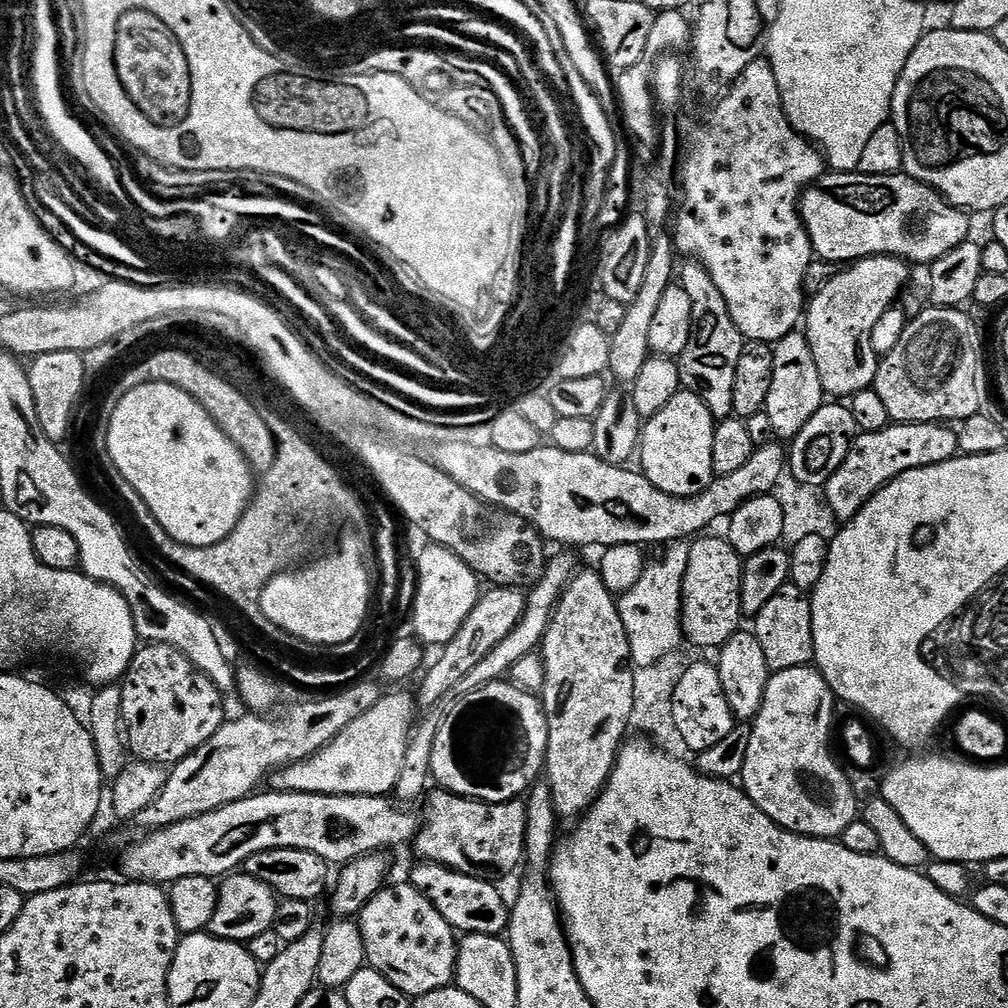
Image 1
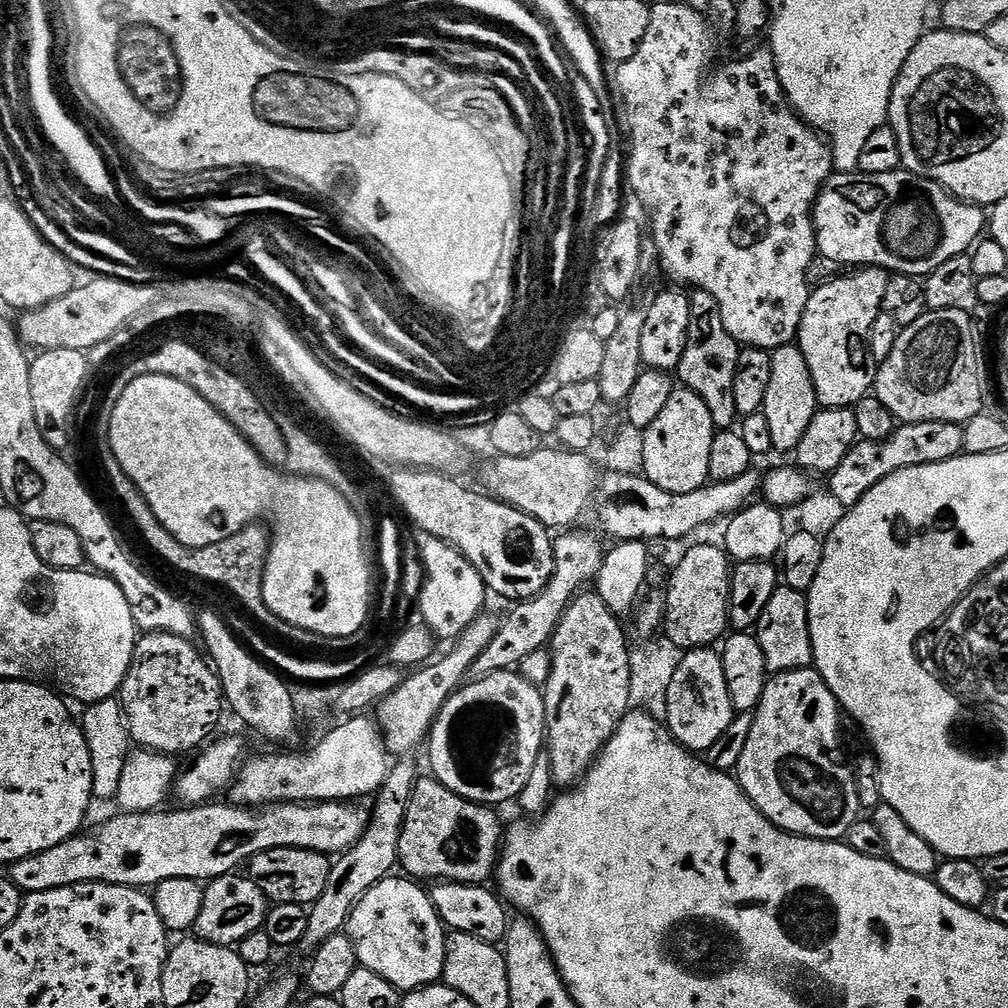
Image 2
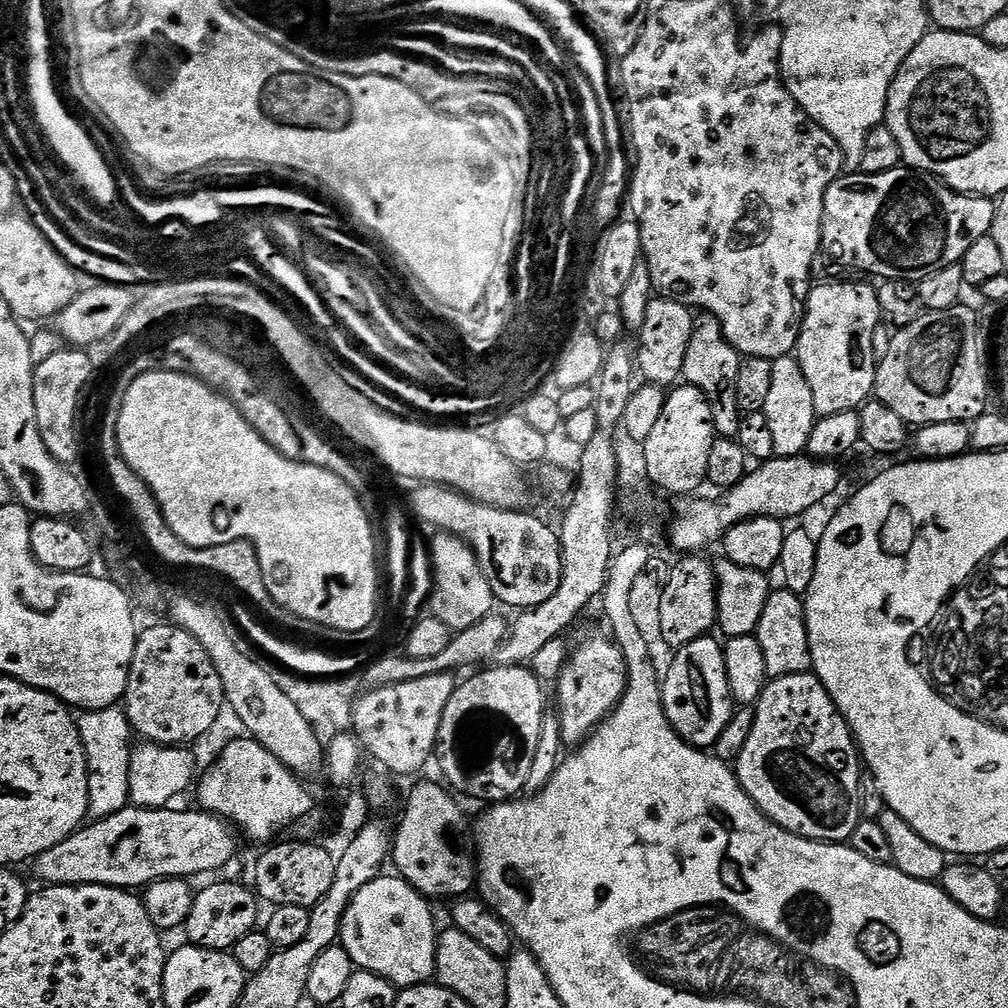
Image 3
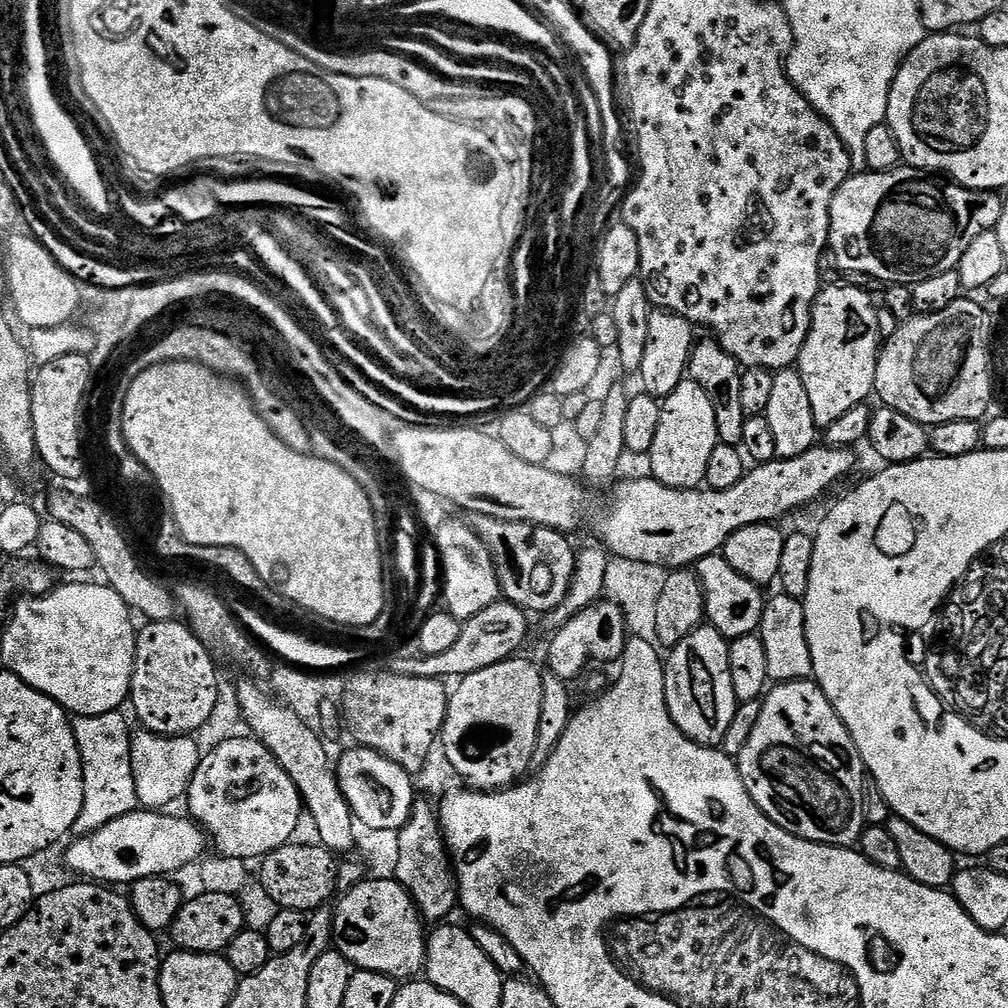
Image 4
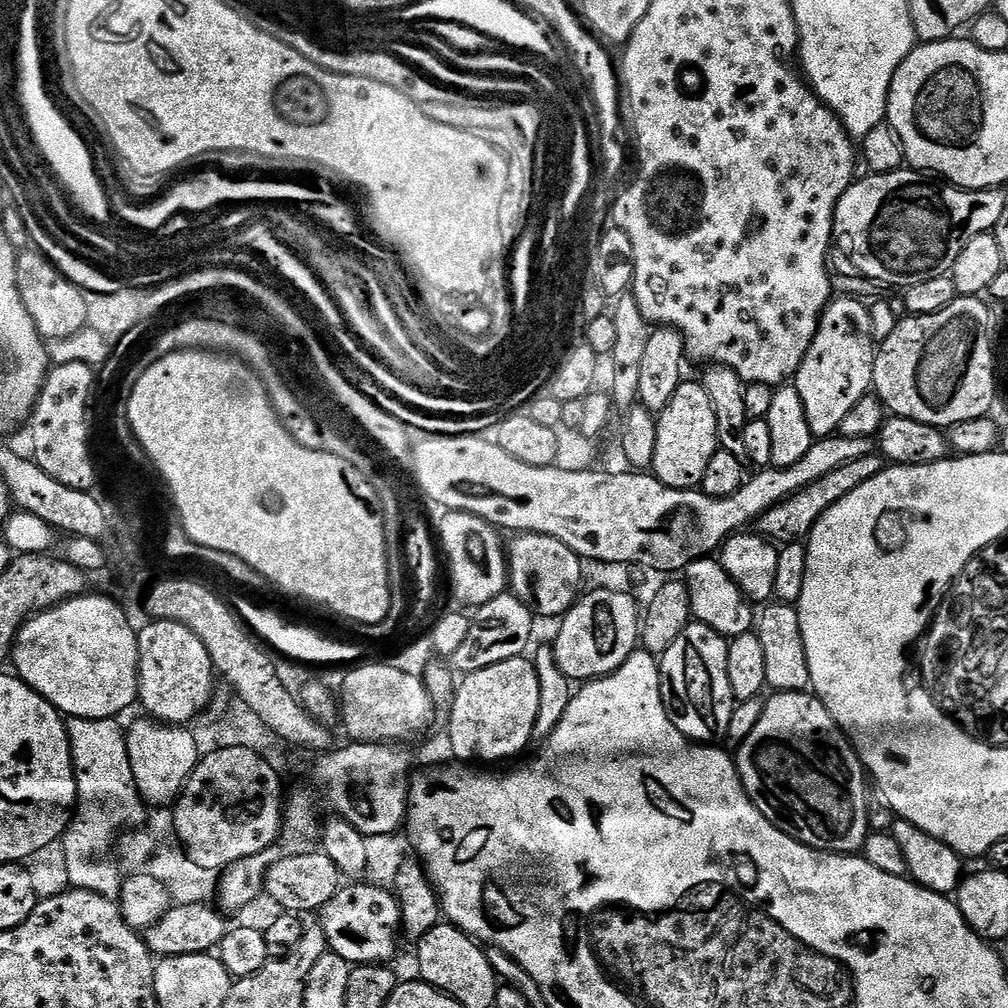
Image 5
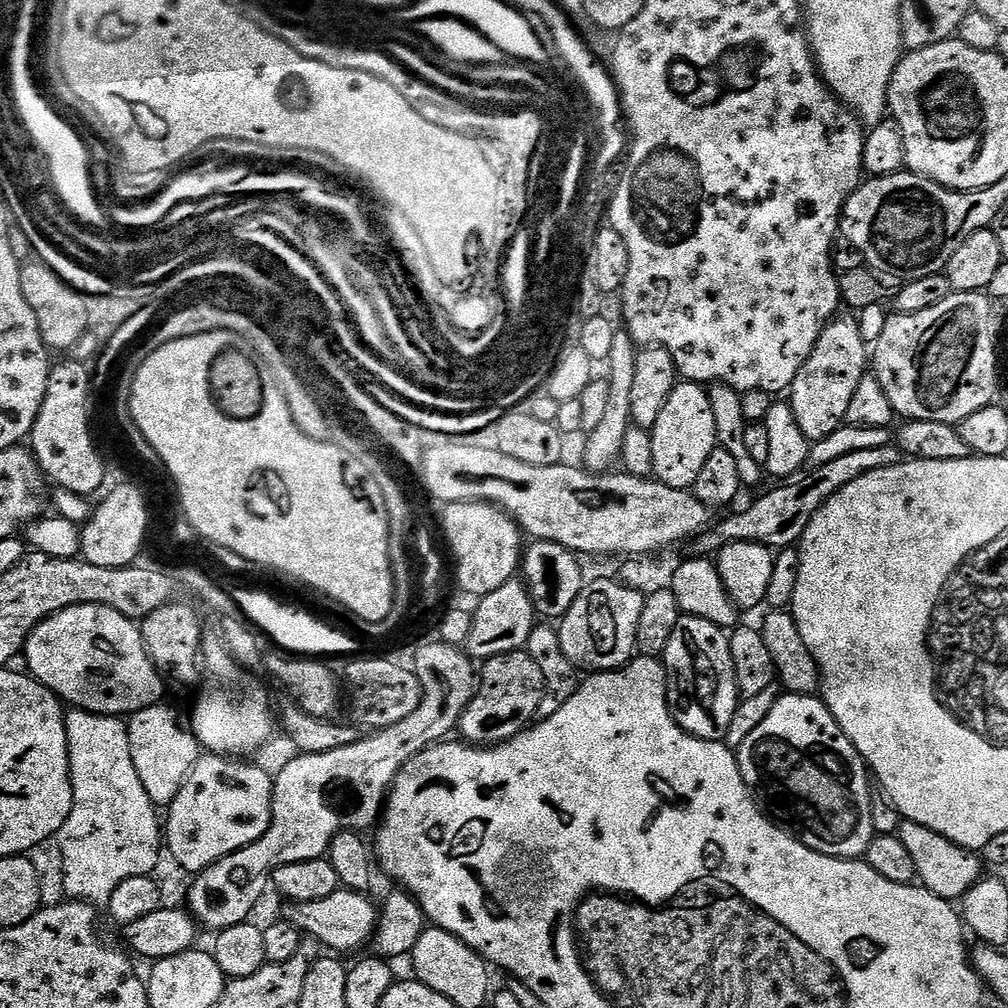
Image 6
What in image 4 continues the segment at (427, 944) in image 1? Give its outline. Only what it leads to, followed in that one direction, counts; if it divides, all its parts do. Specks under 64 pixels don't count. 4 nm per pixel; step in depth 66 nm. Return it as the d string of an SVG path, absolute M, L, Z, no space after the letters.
M365 878L353 888L347 889L341 896L344 897L340 901L339 899L335 901L332 913L332 944L335 951L341 952L352 963L353 969L362 972L377 972L393 978L412 978L423 969L426 924L420 915L419 908L412 900L412 895L399 879Z

